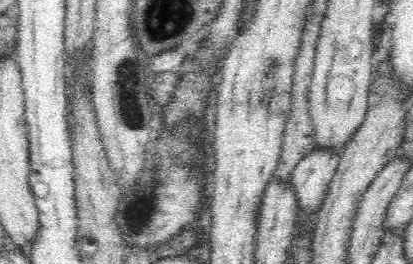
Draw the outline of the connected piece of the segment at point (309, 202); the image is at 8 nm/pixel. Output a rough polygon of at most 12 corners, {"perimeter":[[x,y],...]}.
{"perimeter":[[315,147],[291,175],[296,240],[313,240],[340,156]]}

